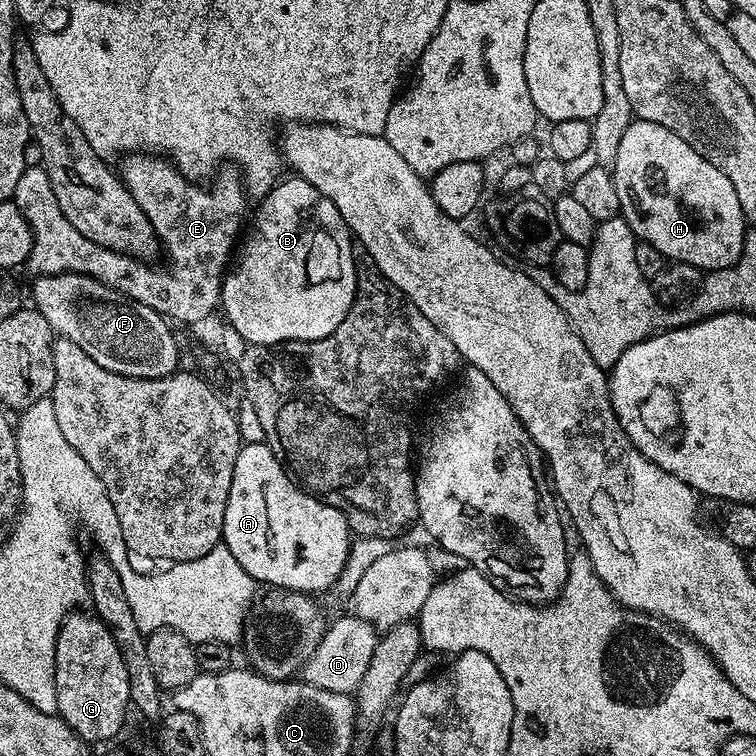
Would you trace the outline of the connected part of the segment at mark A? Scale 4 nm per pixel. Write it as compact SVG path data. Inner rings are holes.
M267 444L241 447L238 462L234 462L230 498L226 498L222 544L253 580L276 590L324 592L339 581L353 539L343 514L304 491Z

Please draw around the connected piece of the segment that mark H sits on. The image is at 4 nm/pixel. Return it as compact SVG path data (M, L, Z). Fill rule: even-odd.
M633 119L632 125L626 130L626 134L622 134L622 143L618 145L618 158L614 158L614 162L610 165L610 171L614 178L614 186L618 190L620 216L628 223L637 240L645 240L669 261L676 264L687 264L689 269L692 270L704 268L705 273L717 272L738 262L738 258L744 249L746 231L742 206L738 206L738 194L734 194L734 186L730 182L730 178L726 178L726 174L722 174L722 170L718 170L718 166L714 166L709 160L702 158L702 154L698 154L698 150L694 150L694 146L690 146L685 140L678 138L678 134L674 134L674 130L666 130L666 126L658 126L658 122Z

